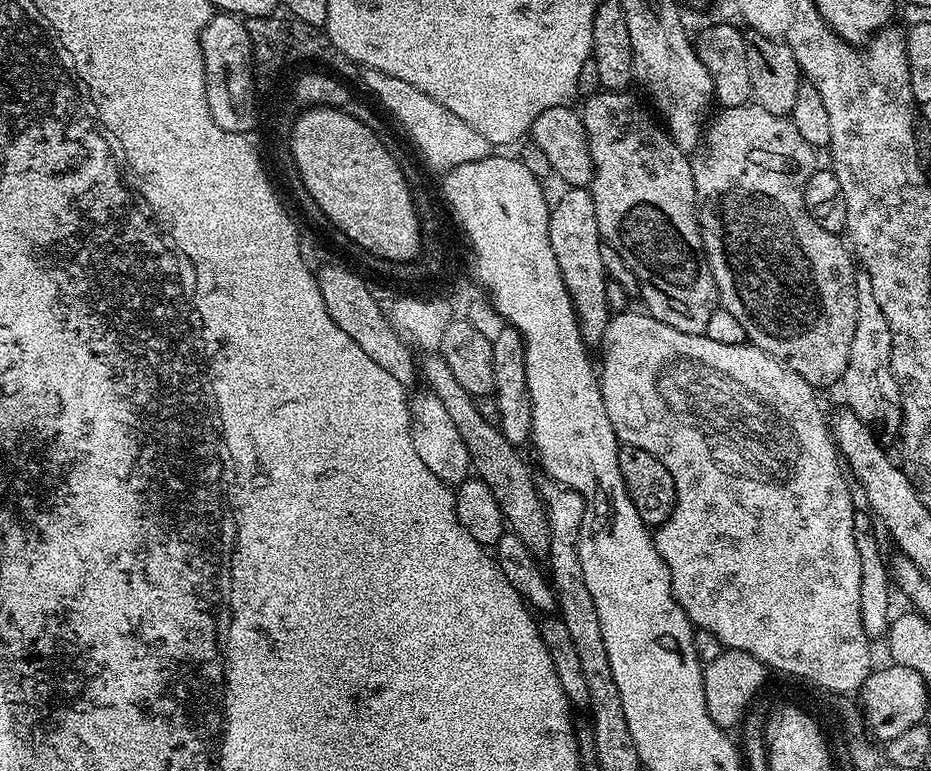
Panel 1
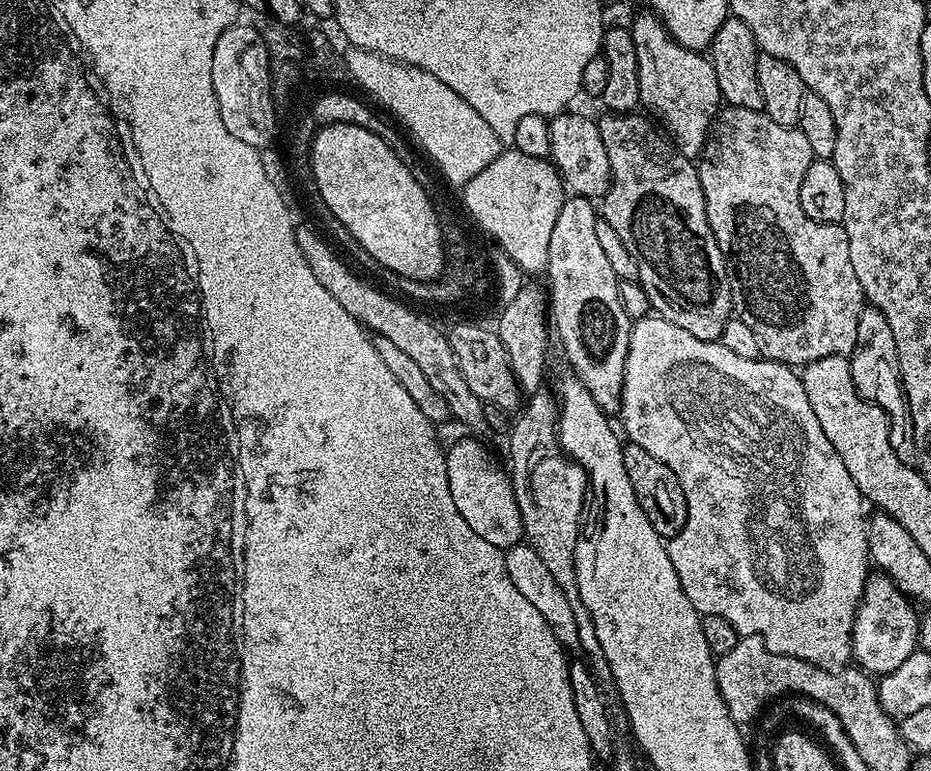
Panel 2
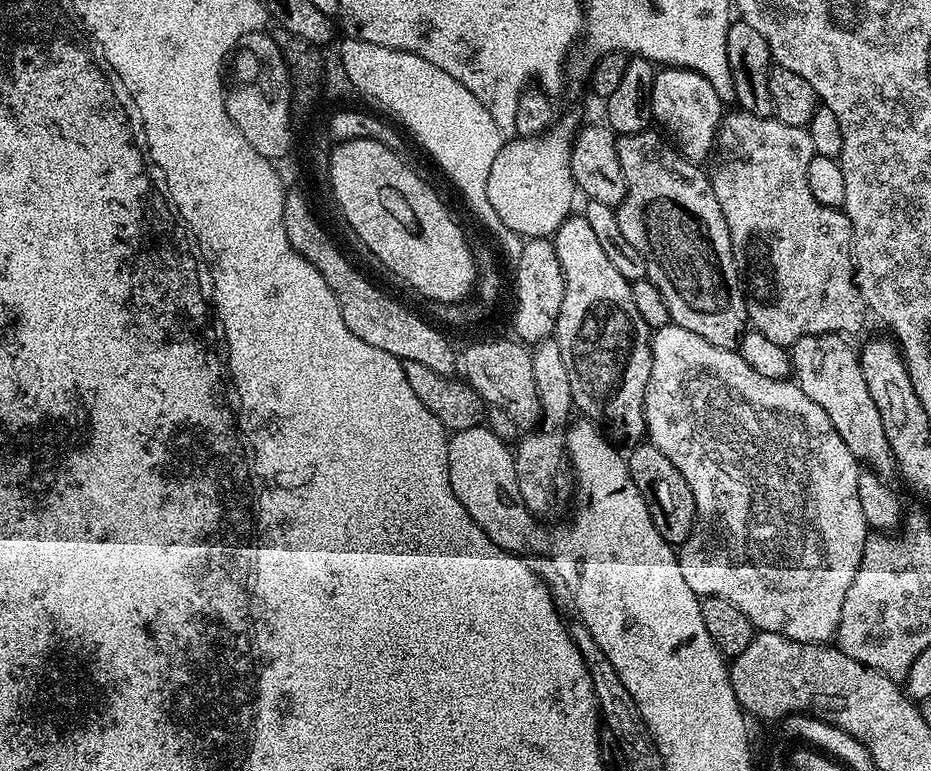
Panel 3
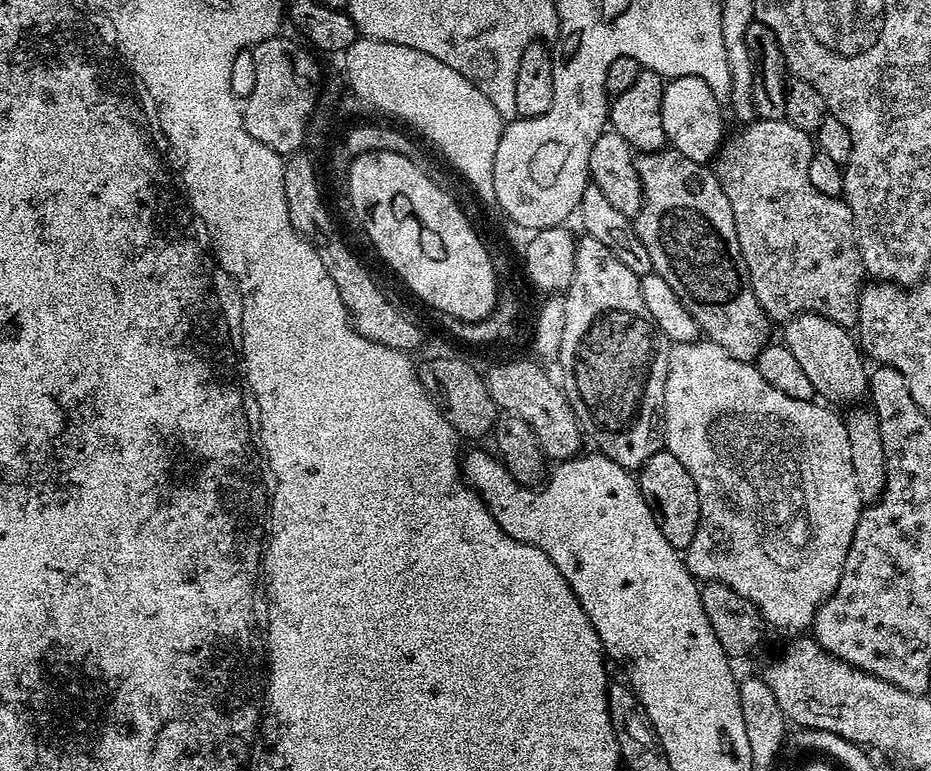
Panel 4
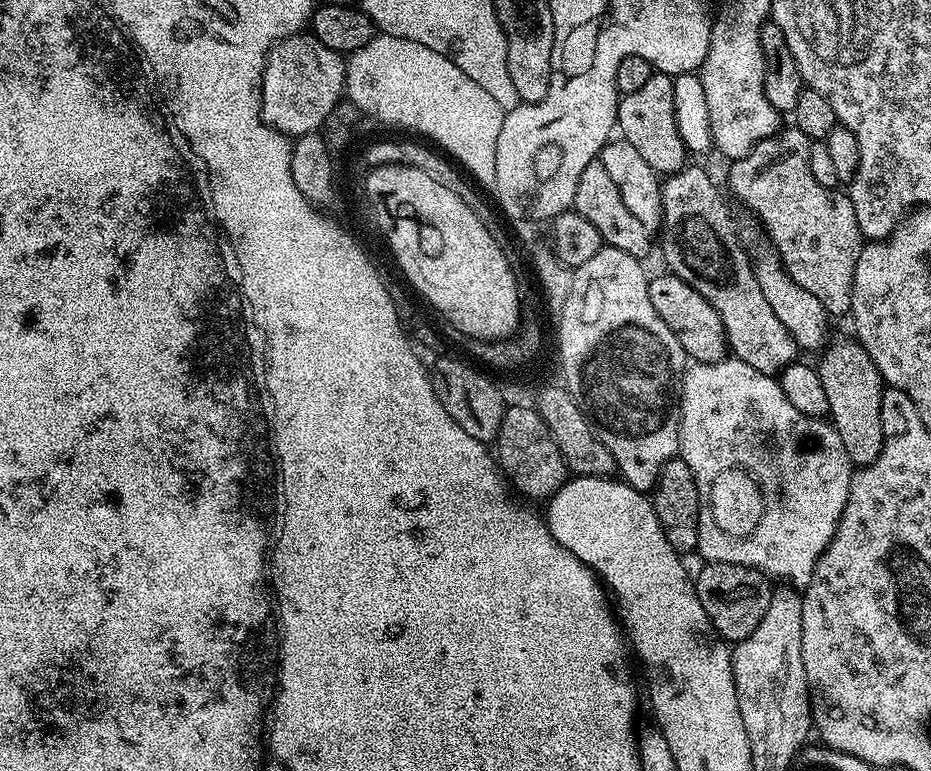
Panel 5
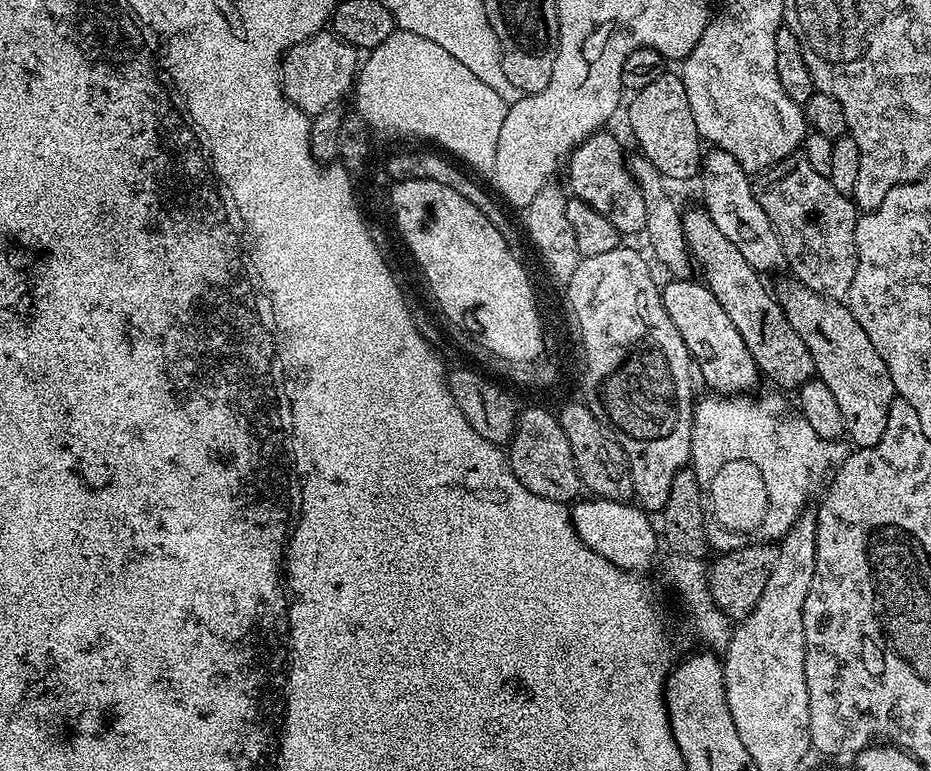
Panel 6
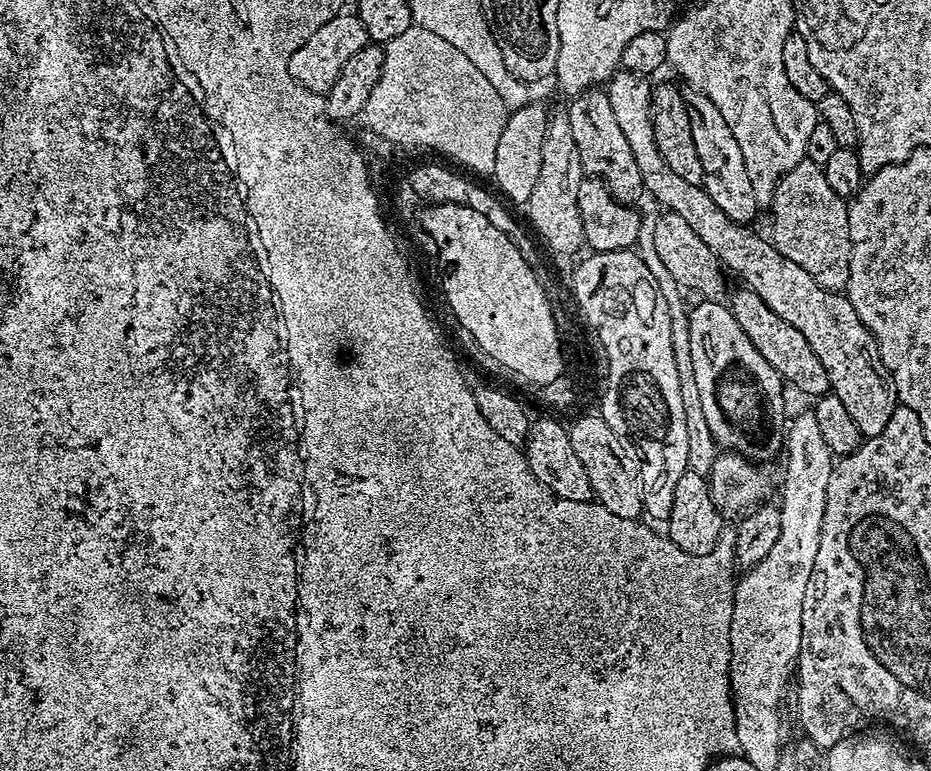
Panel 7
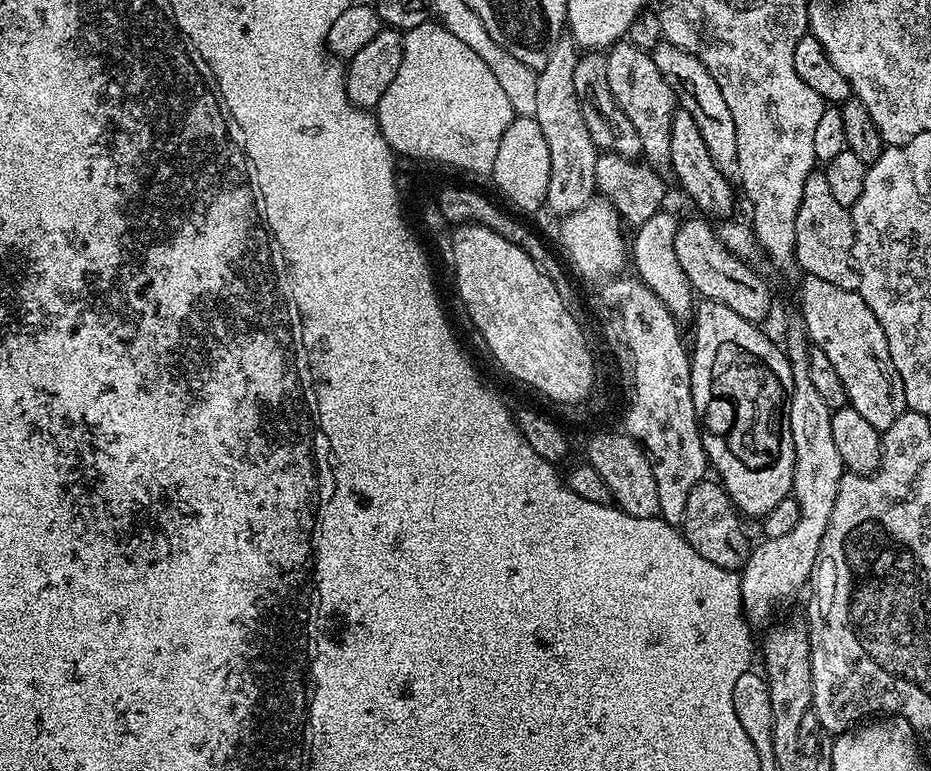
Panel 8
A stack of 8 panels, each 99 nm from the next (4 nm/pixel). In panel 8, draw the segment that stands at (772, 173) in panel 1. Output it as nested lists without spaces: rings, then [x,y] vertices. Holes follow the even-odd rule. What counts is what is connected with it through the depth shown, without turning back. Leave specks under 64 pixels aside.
[[[813,170],[806,178],[806,186],[802,186],[802,198],[794,226],[794,246],[795,263],[801,268],[801,273],[822,278],[822,282],[830,282],[834,286],[842,286],[842,290],[854,292],[859,289],[860,275],[852,263],[852,213],[833,197],[823,171]]]

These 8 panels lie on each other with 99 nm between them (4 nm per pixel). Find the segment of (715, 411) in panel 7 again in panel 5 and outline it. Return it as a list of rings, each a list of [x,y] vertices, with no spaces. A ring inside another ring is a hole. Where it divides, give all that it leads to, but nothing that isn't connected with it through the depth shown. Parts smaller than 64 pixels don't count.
[[[671,274],[653,275],[648,282],[650,302],[654,302],[654,310],[658,310],[658,318],[674,330],[678,342],[682,342],[685,357],[691,358],[697,364],[713,364],[715,360],[725,359],[729,351],[728,339],[722,326],[722,318],[698,290],[694,290],[682,278]]]

